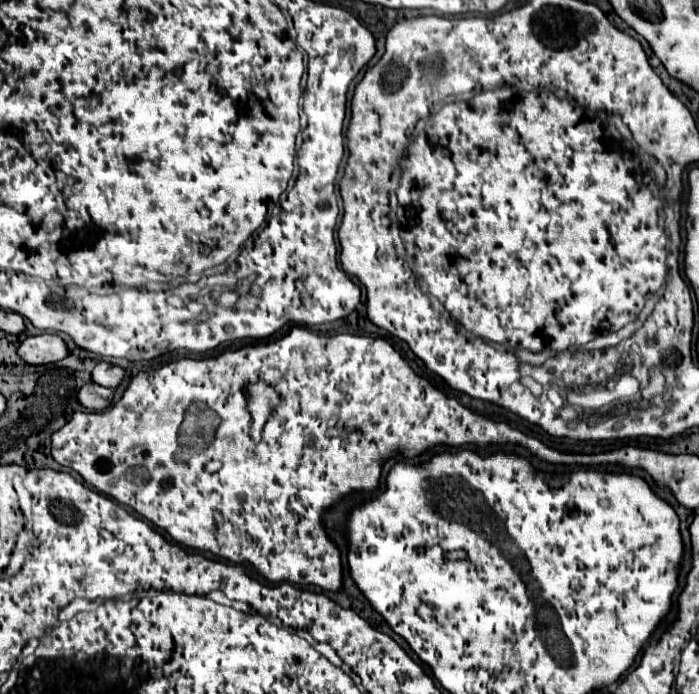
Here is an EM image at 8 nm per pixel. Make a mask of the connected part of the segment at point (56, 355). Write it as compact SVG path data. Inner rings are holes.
M57 334L29 336L29 338L25 338L21 342L17 352L25 362L35 364L35 366L59 362L59 360L63 360L63 358L67 358L71 354L67 342Z

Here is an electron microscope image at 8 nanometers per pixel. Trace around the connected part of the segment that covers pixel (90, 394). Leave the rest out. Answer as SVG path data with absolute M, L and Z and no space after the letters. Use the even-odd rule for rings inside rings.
M93 382L85 384L77 394L79 402L85 404L85 408L89 408L89 410L105 410L105 408L109 408L111 402L113 402L113 396L115 396L115 390L101 388L99 384L93 384Z

